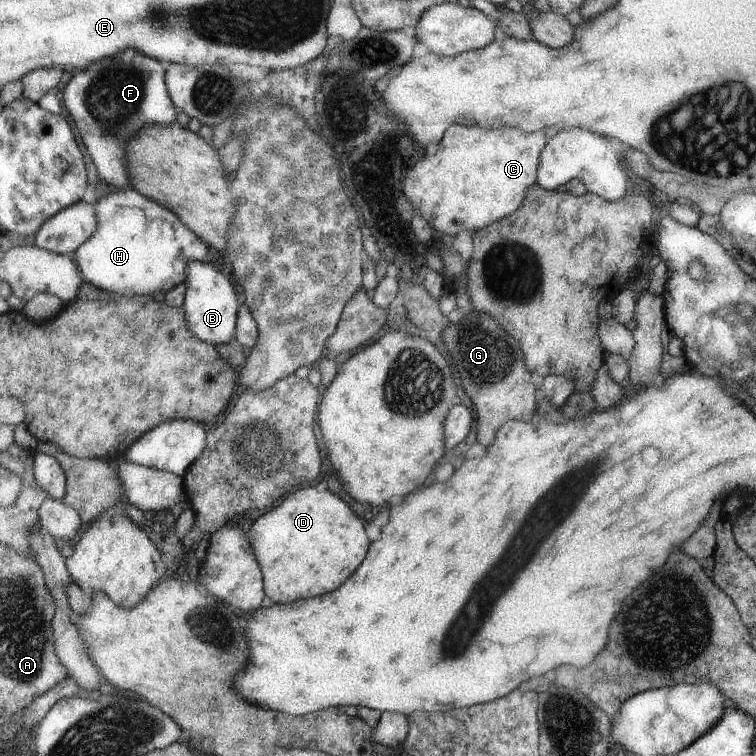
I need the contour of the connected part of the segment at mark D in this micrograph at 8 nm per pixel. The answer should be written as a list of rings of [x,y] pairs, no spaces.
[[[312,486],[296,490],[282,504],[260,515],[245,534],[264,571],[268,598],[275,603],[291,603],[336,590],[360,566],[370,546],[362,520],[352,508],[329,489],[318,491]]]

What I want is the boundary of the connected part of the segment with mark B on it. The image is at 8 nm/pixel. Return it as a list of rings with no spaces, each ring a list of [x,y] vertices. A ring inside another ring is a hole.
[[[206,261],[187,262],[187,292],[183,307],[186,310],[187,326],[204,342],[227,343],[235,336],[237,325],[236,316],[239,316],[238,298],[234,292],[232,282],[212,264]]]

